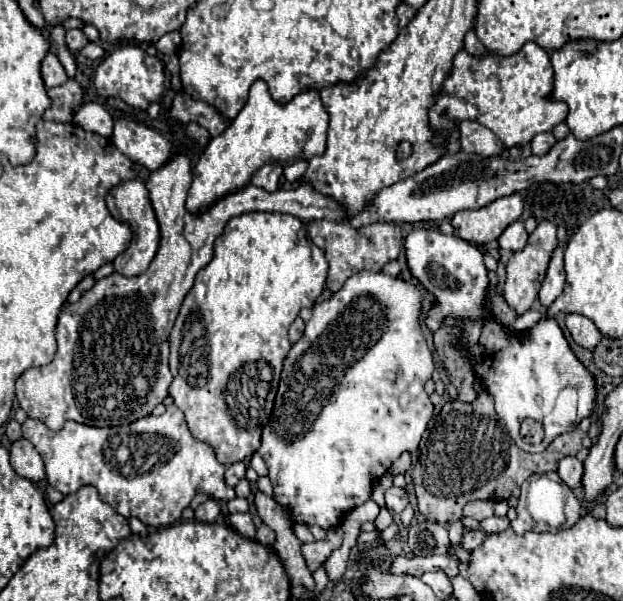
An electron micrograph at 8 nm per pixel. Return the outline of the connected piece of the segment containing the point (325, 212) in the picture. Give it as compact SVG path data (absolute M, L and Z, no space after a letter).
M183 153L173 155L167 165L149 173L145 183L161 231L161 243L149 269L135 277L111 273L83 293L77 303L65 305L57 323L55 359L45 367L25 371L17 379L17 401L21 409L53 431L61 429L69 419L91 427L129 425L147 417L167 397L167 387L173 381L167 365L169 333L185 293L193 287L195 275L209 265L213 241L231 217L249 211L277 211L303 221L343 219L341 205L315 193L311 185L279 189L275 193L247 185L235 195L217 201L209 211L191 215L185 209L191 183L191 159Z

